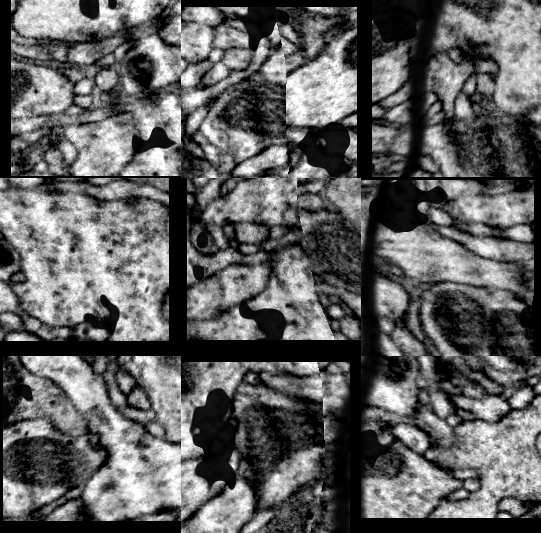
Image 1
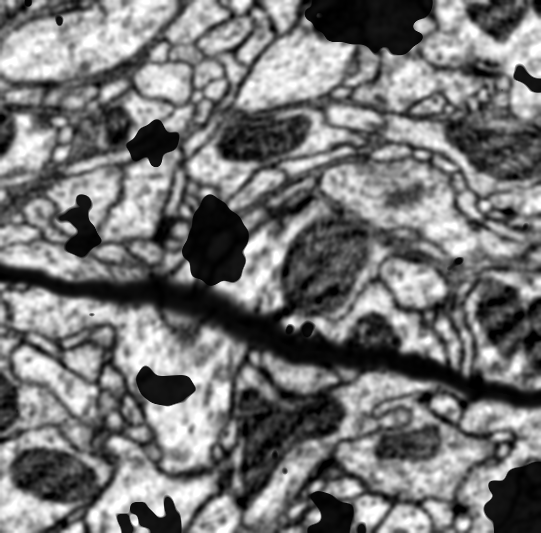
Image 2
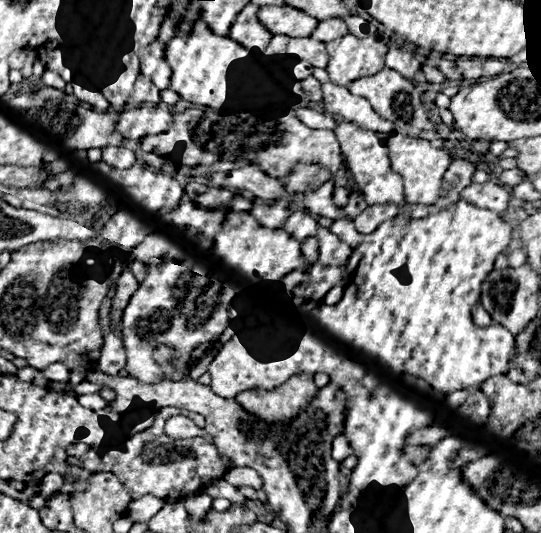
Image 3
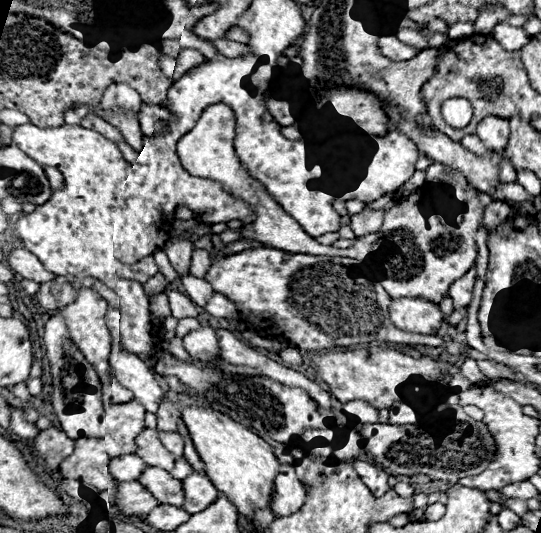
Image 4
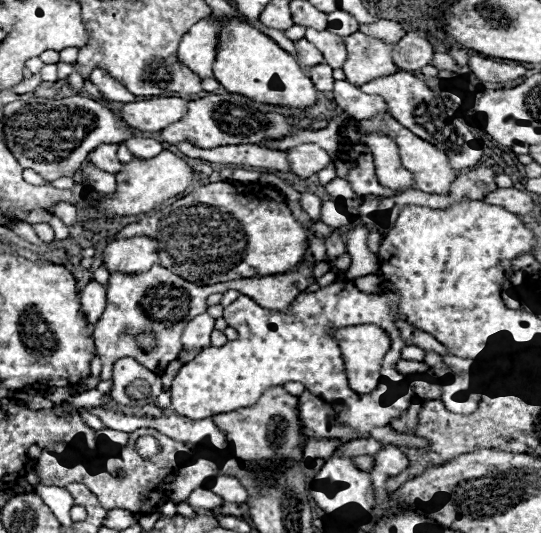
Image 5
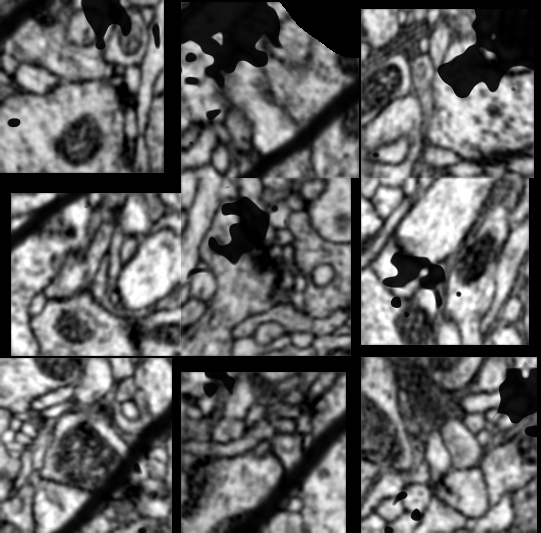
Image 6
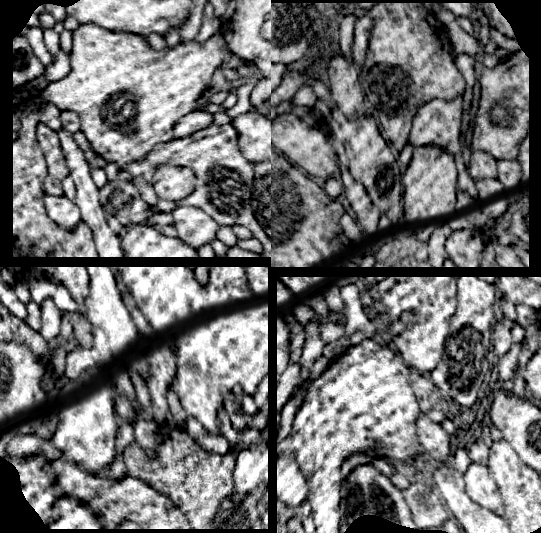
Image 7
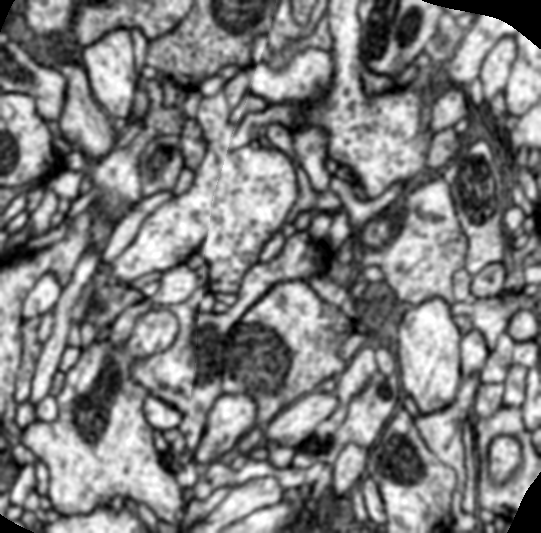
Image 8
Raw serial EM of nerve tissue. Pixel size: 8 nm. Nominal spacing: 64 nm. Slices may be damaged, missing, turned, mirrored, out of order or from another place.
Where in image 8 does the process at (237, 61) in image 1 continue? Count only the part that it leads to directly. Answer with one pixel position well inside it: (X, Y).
(474, 355)

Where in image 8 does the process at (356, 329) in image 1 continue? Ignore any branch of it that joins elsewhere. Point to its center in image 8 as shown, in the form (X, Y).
(178, 282)

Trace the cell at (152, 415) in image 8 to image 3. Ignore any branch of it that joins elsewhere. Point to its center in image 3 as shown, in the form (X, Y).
(127, 286)

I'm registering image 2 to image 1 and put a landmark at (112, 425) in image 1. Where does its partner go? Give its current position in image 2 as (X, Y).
(109, 441)

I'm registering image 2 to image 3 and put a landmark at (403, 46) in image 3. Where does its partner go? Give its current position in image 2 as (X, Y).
(117, 70)

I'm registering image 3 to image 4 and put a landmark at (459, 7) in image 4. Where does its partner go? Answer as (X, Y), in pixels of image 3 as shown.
(203, 519)

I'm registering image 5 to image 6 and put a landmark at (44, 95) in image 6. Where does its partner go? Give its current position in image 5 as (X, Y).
(78, 305)

